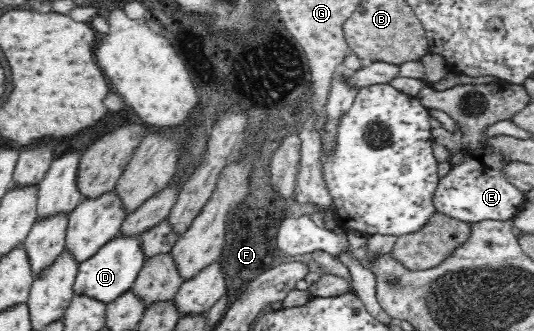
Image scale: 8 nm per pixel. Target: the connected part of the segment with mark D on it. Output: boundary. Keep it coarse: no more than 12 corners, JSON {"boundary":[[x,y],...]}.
{"boundary":[[140,234],[116,237],[79,264],[75,293],[105,304],[134,285]]}

